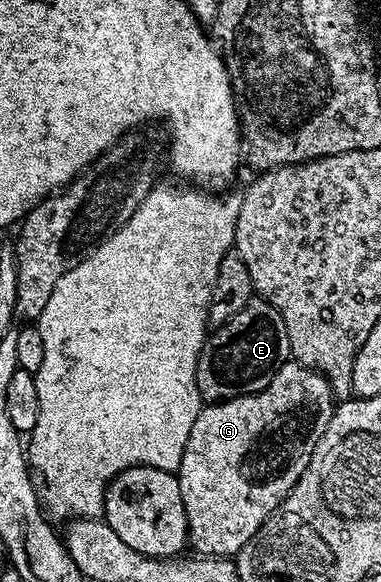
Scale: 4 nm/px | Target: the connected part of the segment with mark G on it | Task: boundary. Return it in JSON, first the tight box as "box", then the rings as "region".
{"box":[177,361,336,556],"region":[[[294,361],[285,364],[264,391],[200,406],[197,421],[193,421],[193,429],[189,429],[189,441],[185,441],[185,453],[177,472],[187,518],[187,537],[200,556],[239,554],[257,529],[282,505],[301,473],[305,473],[305,465],[309,465],[313,449],[317,441],[321,441],[336,406],[327,378]]]}

